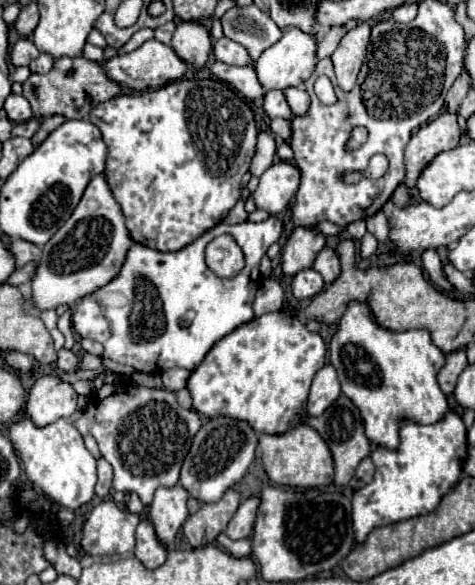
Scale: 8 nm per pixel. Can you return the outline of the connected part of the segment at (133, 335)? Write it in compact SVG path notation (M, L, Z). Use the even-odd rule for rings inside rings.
M269 217L263 223L219 223L191 245L173 253L161 253L133 243L117 277L91 293L103 309L103 317L111 323L109 337L103 341L103 357L131 365L147 375L171 367L193 371L219 339L255 317L251 305L261 281L259 261L267 249L277 243L279 235L281 221ZM223 233L229 233L245 255L245 267L231 279L217 277L205 265L203 257L207 243Z

